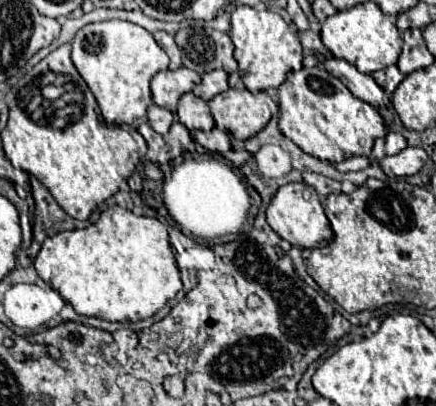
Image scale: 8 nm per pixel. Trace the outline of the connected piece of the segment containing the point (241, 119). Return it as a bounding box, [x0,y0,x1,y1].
[208,87,278,139]

